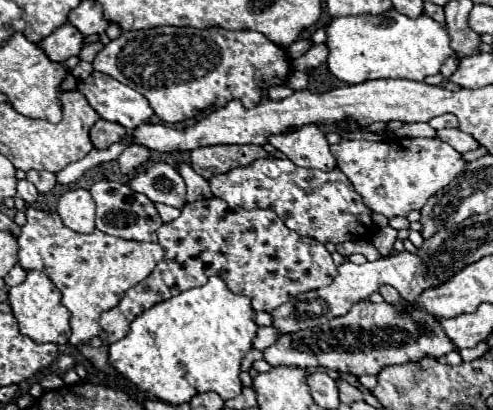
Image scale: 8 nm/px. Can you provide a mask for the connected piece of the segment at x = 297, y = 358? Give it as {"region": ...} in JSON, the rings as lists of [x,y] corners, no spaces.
{"region":[[[359,301],[343,317],[335,317],[319,327],[281,335],[275,345],[263,351],[263,359],[271,367],[327,367],[329,371],[345,371],[357,377],[367,373],[379,373],[387,365],[409,363],[423,355],[443,357],[457,347],[443,335],[443,329],[435,319],[411,311],[411,315],[399,315],[389,303],[375,305],[371,301]]]}

